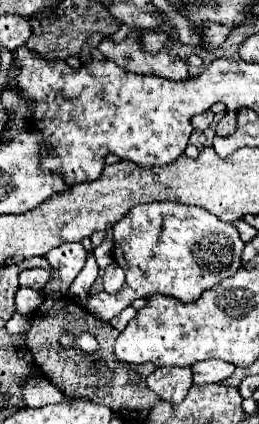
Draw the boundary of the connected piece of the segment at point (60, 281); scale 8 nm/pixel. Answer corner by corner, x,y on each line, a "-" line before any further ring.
68,242
60,248
52,248
48,256
44,256
50,264
50,280
44,286
46,294
68,294
70,284
80,274
86,264
86,250
80,242

